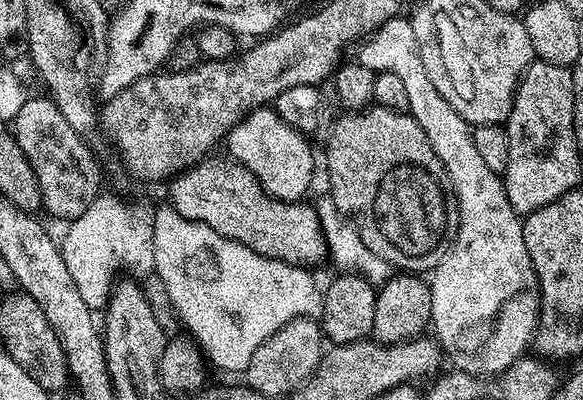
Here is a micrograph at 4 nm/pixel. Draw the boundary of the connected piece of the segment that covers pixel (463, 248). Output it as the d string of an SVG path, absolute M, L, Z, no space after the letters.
M407 17L386 20L386 24L382 24L363 39L355 50L355 61L366 64L366 68L377 72L394 72L394 76L402 80L410 100L407 113L418 120L418 128L426 132L426 140L430 140L430 148L434 148L434 156L442 160L442 168L446 168L448 173L448 185L456 196L456 207L460 209L458 232L446 256L442 256L442 260L430 274L430 326L433 331L436 329L434 337L439 342L441 351L447 357L448 354L452 357L451 365L455 369L467 374L499 376L529 353L536 336L536 328L540 324L540 285L534 272L534 264L530 260L530 252L526 252L521 215L517 214L506 196L503 177L490 172L489 166L482 161L474 144L470 123L458 116L458 112L454 112L442 92L434 88L430 75L426 72L426 64L422 64L418 40Z

